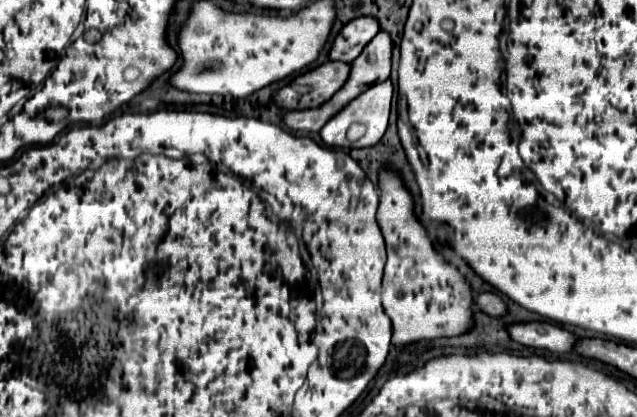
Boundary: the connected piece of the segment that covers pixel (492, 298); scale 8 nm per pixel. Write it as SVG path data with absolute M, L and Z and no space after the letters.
M484 292L478 296L476 300L478 308L490 316L504 316L508 312L508 306L504 304L504 300L500 298L500 294L492 294L492 292Z

